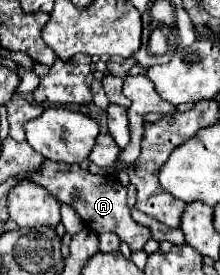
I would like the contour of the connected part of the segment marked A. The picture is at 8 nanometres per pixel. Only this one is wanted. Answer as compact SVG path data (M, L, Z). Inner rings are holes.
M48 161L36 171L34 175L26 177L28 181L34 181L36 185L42 185L50 195L54 195L60 203L72 205L74 211L84 219L86 225L90 225L96 233L114 233L120 237L120 241L128 243L132 251L142 251L144 243L150 239L150 229L136 223L130 217L130 209L126 205L126 187L118 183L114 177L104 175L92 175L88 169L82 169L80 165L68 165L68 163L56 163Z

